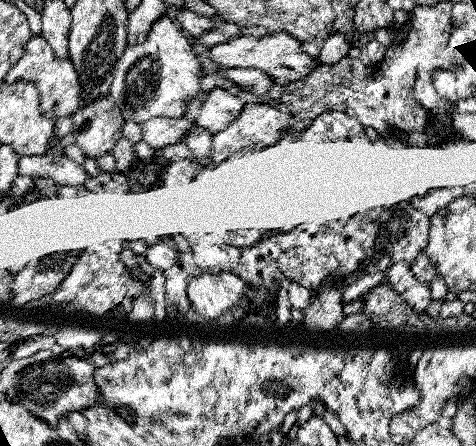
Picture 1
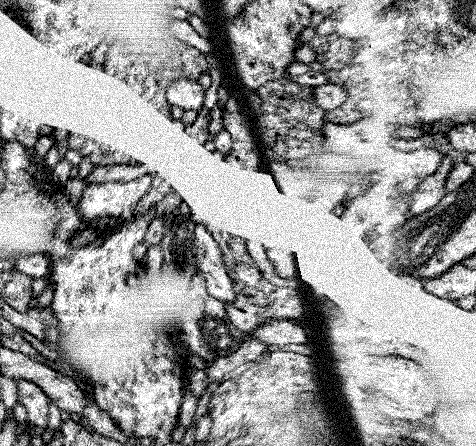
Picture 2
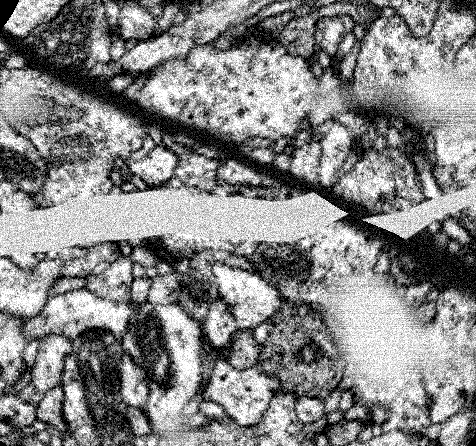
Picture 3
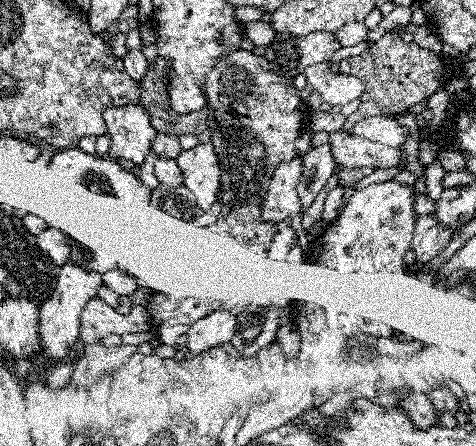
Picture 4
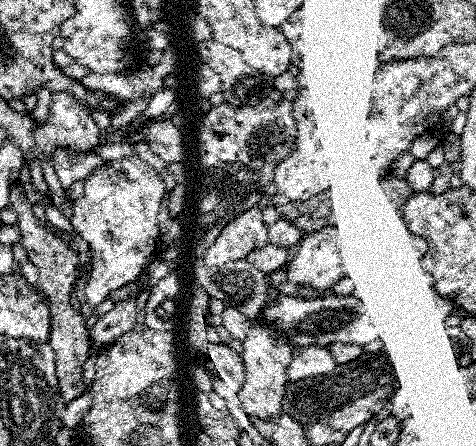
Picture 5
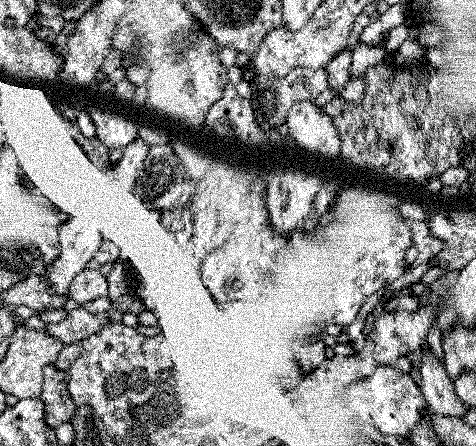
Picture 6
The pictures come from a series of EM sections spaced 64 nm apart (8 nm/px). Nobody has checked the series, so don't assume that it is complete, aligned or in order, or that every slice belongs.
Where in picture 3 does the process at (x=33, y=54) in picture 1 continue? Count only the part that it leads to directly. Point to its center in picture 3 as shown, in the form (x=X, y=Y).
(x=74, y=312)

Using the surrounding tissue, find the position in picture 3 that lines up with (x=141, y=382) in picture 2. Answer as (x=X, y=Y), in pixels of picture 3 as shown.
(x=189, y=96)

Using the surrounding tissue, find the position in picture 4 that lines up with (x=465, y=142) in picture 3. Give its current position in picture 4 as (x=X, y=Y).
(x=474, y=35)

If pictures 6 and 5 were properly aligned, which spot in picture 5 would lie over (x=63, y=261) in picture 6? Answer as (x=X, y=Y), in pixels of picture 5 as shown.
(x=271, y=374)

